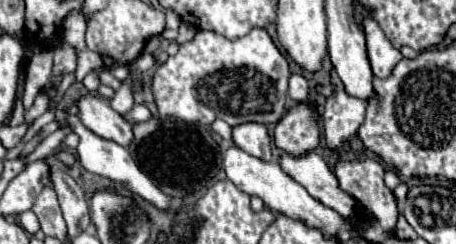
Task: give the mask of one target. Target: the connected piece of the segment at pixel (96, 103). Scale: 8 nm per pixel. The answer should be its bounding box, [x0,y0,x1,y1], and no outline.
[78,94,134,148]

